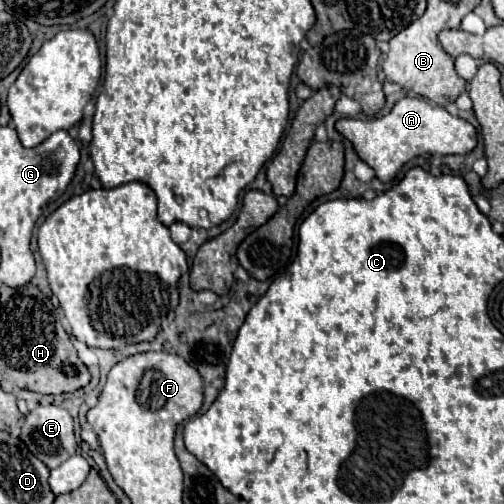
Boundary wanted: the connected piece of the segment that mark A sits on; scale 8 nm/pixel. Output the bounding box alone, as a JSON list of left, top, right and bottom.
[336,96,476,182]

